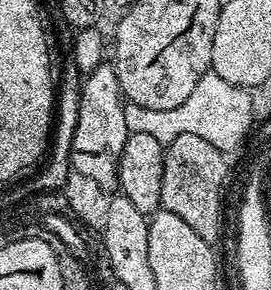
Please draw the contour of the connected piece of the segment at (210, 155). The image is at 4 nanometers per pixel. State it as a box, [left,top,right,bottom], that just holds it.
[160,135,227,242]

